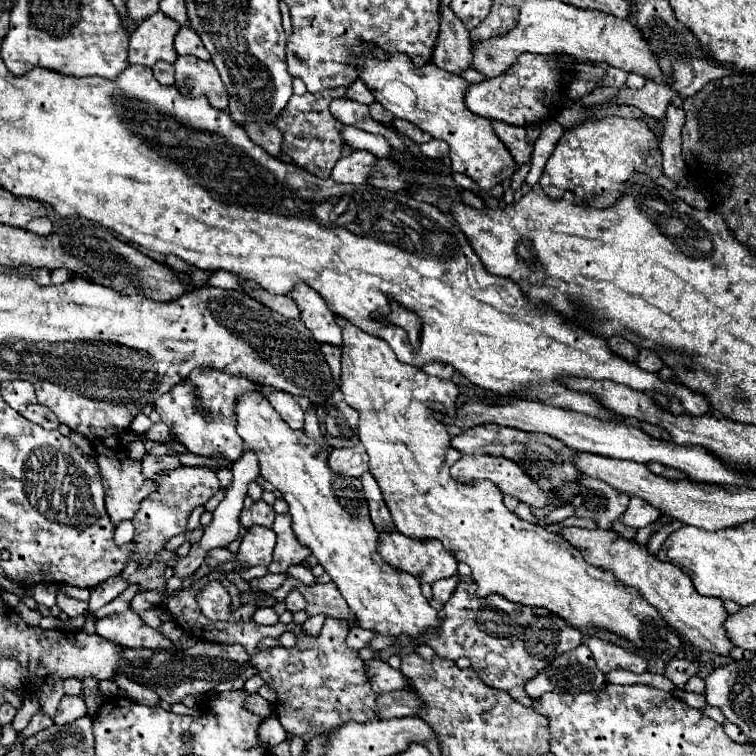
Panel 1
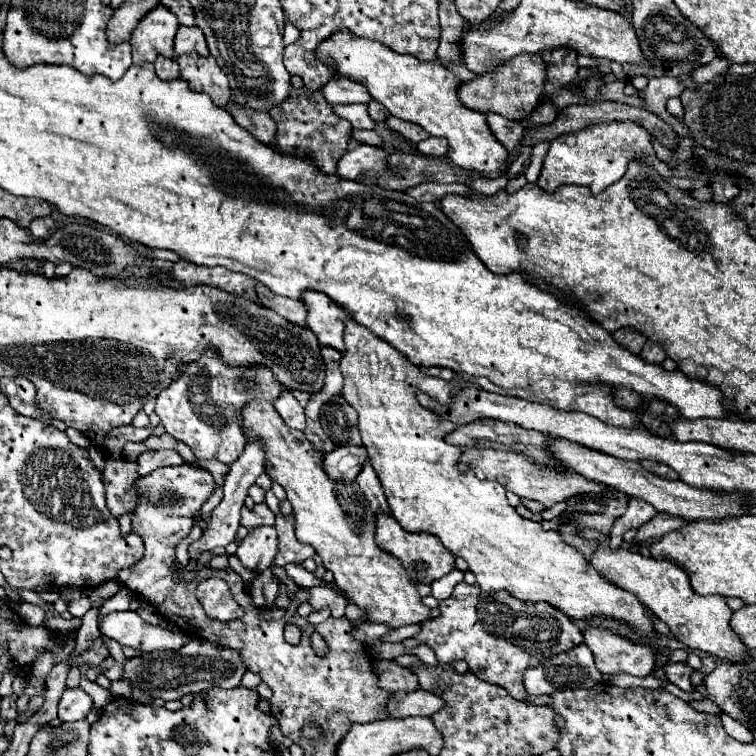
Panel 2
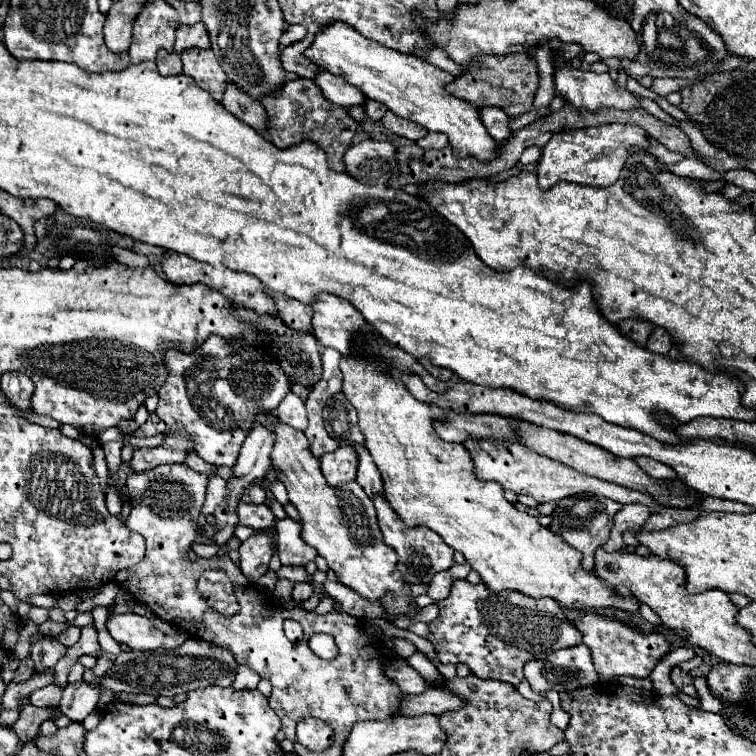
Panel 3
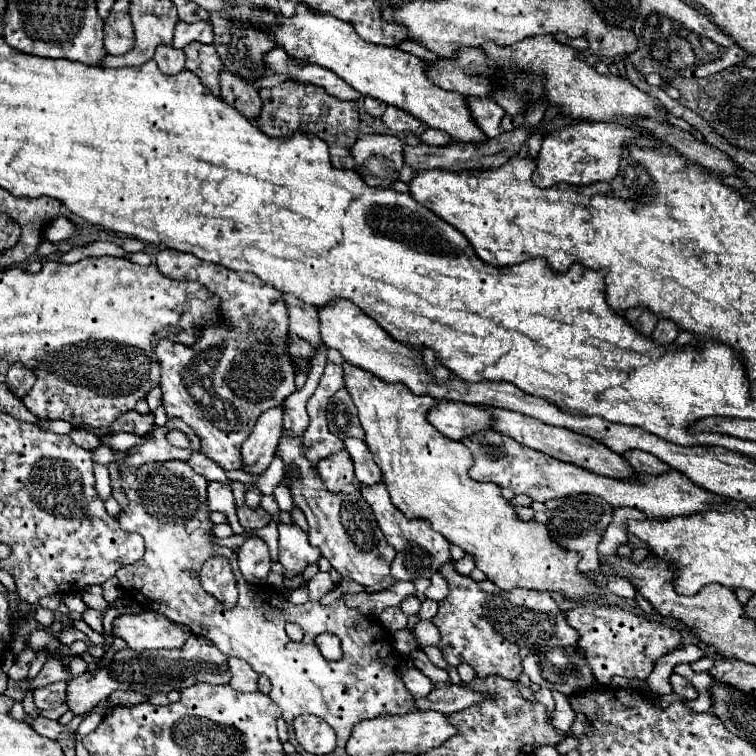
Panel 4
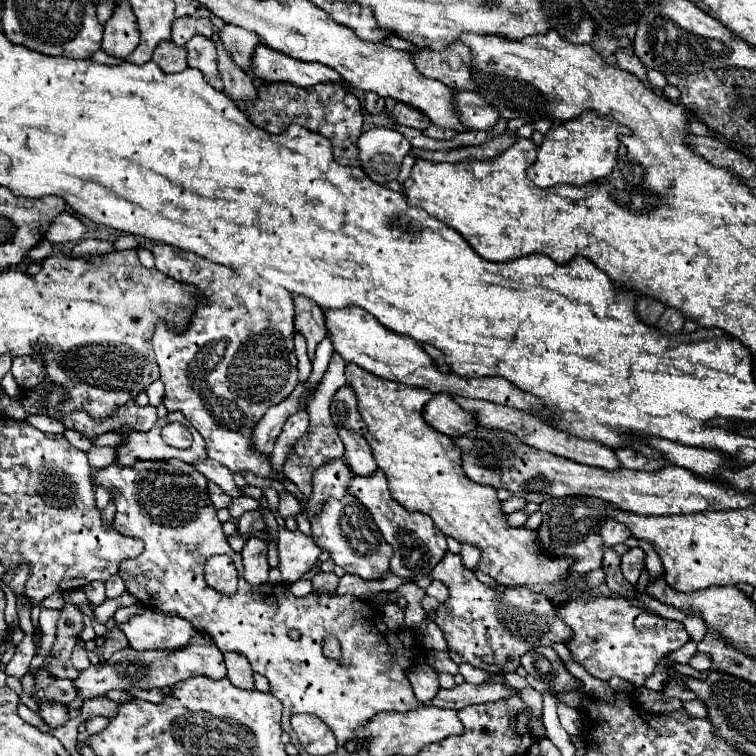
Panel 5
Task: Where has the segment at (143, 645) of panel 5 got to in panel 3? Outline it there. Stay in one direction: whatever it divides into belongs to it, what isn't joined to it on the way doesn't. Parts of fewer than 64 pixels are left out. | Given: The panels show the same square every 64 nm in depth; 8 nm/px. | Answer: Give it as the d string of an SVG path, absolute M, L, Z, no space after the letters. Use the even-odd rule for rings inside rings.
M118 614L108 620L108 632L116 642L126 644L130 650L156 650L178 648L188 634L174 624L160 618L148 618L140 614Z

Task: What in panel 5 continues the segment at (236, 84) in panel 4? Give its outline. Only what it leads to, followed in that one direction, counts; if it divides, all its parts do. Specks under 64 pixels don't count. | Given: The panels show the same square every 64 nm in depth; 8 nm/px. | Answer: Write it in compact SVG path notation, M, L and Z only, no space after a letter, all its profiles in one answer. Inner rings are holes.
M218 32L212 34L212 42L216 44L218 50L218 70L224 82L224 92L230 94L232 98L236 98L238 102L250 100L256 96L256 88L252 84L252 78L246 70L242 70L240 66L236 66L236 62L232 60L230 52L226 52L224 44L218 38Z

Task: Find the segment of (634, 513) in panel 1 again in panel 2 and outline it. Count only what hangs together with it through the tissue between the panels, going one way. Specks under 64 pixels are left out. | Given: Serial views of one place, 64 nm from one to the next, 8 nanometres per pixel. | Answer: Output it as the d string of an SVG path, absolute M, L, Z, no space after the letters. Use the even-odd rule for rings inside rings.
M630 498L626 512L614 522L610 532L610 548L616 550L622 546L622 534L626 530L638 529L644 522L650 520L650 504L640 498Z

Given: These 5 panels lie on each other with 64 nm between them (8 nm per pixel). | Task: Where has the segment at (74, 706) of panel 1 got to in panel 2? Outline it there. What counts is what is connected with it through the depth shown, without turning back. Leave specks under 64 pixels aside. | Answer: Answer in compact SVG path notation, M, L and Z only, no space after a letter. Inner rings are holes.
M80 686L66 688L58 704L58 718L62 722L76 722L84 720L90 710L92 710L92 698Z

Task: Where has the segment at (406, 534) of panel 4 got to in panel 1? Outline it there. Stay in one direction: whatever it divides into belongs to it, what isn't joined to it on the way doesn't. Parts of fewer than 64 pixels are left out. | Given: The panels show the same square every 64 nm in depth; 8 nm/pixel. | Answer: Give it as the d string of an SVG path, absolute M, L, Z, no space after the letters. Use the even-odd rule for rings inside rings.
M398 530L392 532L378 532L378 552L382 558L392 564L394 568L400 568L412 576L416 576L420 582L434 584L436 580L448 578L456 574L456 558L444 550L440 540L416 540L400 534Z

